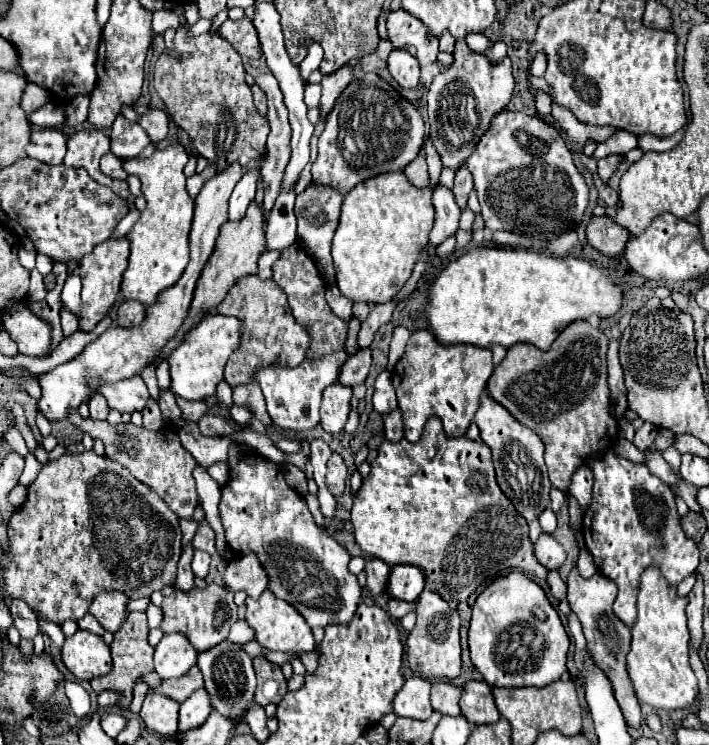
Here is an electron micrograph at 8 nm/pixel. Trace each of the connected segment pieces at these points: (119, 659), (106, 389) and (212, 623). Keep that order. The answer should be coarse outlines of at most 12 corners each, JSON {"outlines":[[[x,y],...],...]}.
{"outlines":[[[129,613],[111,647],[113,669],[93,677],[129,709],[137,677],[155,671],[145,613]],[[137,375],[97,391],[121,413],[143,411],[149,391]],[[209,583],[163,599],[163,633],[197,651],[239,619],[233,591]]]}

